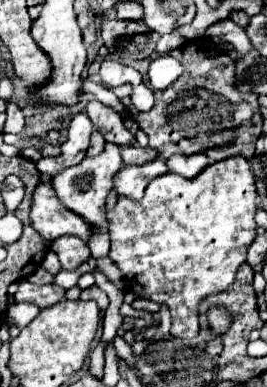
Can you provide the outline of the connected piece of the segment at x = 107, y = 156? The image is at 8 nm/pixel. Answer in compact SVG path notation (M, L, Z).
M106 143L104 151L96 157L86 157L84 161L80 161L78 165L72 165L68 169L62 169L62 173L56 173L52 177L52 185L56 191L56 197L60 199L60 203L78 213L80 217L84 217L90 225L96 227L94 235L90 237L88 245L92 251L94 259L102 259L108 255L110 251L110 237L108 237L108 223L106 223L106 197L112 191L112 177L114 173L118 173L118 169L122 167L122 155L120 155L120 147L114 143Z

